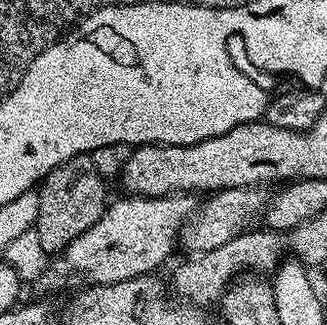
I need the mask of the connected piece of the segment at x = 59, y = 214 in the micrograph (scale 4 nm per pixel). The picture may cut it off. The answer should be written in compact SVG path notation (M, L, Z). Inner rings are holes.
M82 153L73 159L65 159L38 186L39 210L34 231L39 240L39 247L48 255L58 255L64 247L73 243L79 235L85 235L97 219L105 212L109 204L107 197L108 182L99 173L99 166L94 156Z

